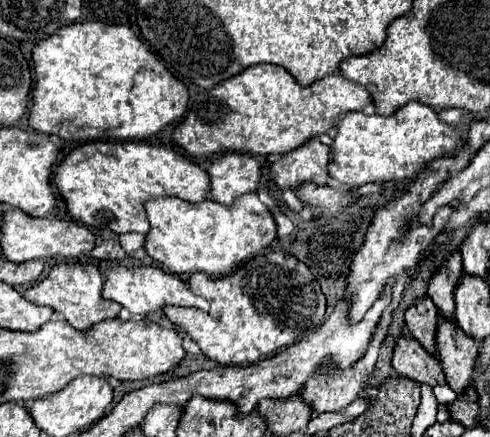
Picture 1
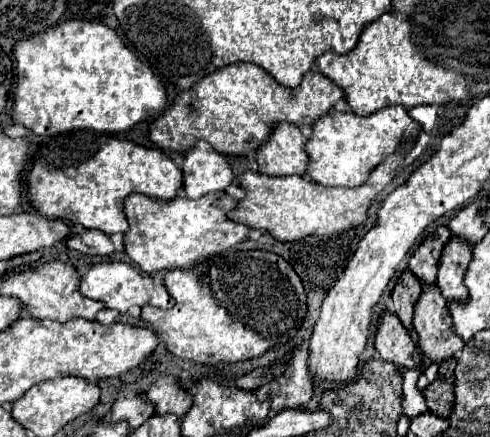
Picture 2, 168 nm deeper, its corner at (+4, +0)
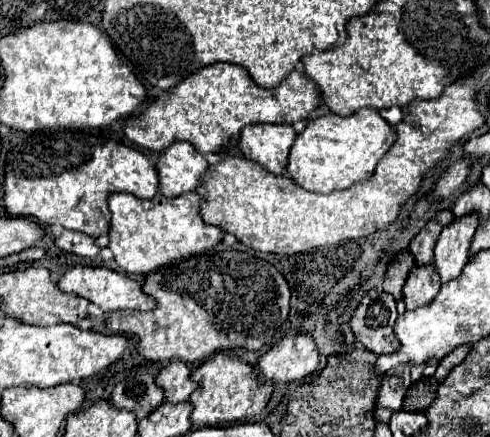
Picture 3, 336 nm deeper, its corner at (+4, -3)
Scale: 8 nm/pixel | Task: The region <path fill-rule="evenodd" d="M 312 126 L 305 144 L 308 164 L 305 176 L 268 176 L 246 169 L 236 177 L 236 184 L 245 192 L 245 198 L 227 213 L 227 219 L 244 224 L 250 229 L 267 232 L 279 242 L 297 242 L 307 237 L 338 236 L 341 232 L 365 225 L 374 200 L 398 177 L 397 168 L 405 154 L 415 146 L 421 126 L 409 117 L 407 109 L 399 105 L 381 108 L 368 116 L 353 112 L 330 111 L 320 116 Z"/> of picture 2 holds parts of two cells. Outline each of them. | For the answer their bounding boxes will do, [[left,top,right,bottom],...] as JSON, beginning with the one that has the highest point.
[[305,105,421,187],[227,137,417,243]]

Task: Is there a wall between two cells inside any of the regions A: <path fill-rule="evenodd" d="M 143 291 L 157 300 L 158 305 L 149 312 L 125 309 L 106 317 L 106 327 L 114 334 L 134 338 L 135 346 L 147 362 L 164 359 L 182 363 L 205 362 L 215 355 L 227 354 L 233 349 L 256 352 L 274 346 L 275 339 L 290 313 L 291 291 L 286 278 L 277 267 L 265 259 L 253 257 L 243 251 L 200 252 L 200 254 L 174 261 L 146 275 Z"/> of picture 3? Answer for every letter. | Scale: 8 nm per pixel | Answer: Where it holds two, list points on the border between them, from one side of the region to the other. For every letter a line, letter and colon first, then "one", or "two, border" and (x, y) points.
A: one

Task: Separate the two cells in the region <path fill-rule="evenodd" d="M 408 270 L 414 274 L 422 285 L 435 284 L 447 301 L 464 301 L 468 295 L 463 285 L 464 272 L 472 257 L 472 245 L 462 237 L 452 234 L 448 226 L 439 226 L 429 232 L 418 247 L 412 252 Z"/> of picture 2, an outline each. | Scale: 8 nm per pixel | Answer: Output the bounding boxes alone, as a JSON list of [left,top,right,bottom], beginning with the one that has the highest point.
[[408,226,452,285],[435,234,472,301]]

